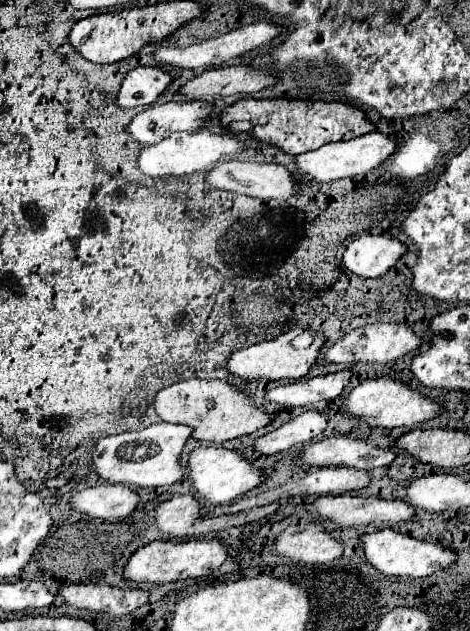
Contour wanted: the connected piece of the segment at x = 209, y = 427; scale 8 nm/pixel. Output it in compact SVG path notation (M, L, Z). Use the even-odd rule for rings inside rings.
M189 379L175 383L167 389L161 389L155 399L155 409L157 415L167 421L167 423L183 423L193 427L193 439L205 441L205 443L215 443L221 445L229 439L243 437L249 433L259 431L261 427L267 427L269 423L275 421L275 417L263 407L255 405L245 387L233 387L231 383L223 379Z

